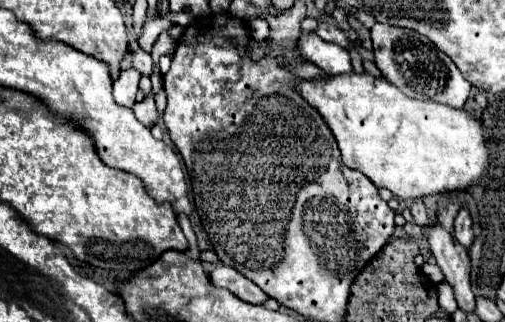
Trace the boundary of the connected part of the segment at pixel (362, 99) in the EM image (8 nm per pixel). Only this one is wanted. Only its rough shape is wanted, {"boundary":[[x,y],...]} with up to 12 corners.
{"boundary":[[354,71],[300,81],[344,165],[396,197],[466,191],[482,123]]}

